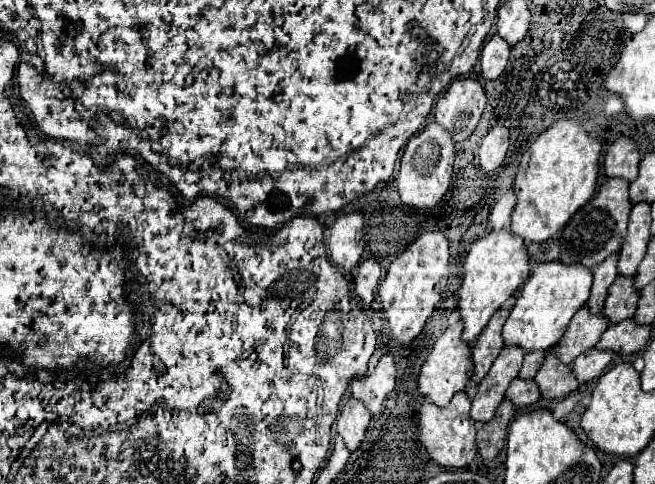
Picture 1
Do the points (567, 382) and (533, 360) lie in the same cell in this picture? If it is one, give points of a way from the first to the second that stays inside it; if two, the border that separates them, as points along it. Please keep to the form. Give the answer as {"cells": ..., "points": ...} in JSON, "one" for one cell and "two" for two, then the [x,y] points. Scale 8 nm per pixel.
{"cells":"two","points":[[534,378],[536,376],[536,373],[538,372],[538,369],[542,366],[542,363],[544,362],[545,356],[547,355],[548,351]]}

